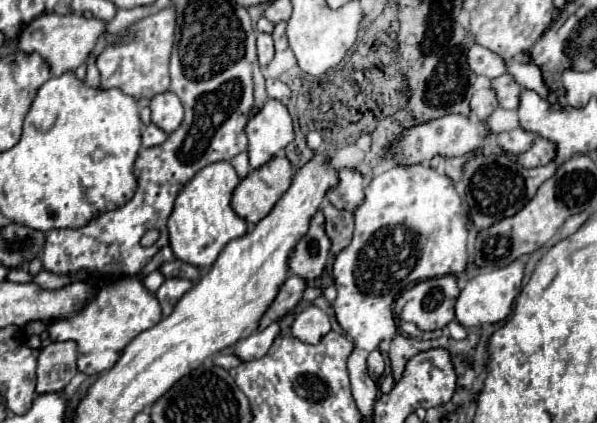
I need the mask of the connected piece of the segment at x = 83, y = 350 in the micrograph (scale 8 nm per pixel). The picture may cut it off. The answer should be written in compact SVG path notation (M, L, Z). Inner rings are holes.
M125 277L113 285L103 287L95 301L81 313L75 313L61 321L53 321L47 331L51 341L75 341L79 371L87 375L97 375L111 369L121 357L127 343L135 339L141 331L157 325L159 319L161 307L157 303L157 297L149 293L137 277Z

